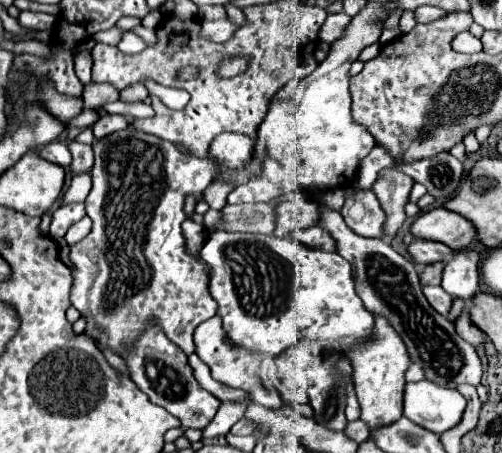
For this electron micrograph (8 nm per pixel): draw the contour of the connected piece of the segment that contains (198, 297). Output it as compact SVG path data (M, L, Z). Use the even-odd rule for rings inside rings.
M131 129L117 131L97 141L93 151L93 187L85 199L93 229L83 241L71 247L69 253L71 261L75 263L71 303L77 311L81 311L81 317L87 319L85 335L125 359L139 335L149 325L159 325L169 341L191 355L195 351L193 331L199 323L211 319L217 313L217 303L209 295L209 277L205 265L197 255L187 253L185 247L181 223L187 219L187 215L183 211L183 199L189 193L201 195L203 189L215 179L219 169L215 161L183 155L173 143Z

